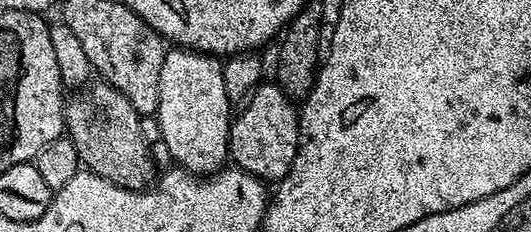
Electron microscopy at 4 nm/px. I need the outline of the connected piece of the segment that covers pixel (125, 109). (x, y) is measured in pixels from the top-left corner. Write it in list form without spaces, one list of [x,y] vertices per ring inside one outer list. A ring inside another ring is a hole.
[[[92,82],[73,91],[64,106],[66,136],[74,142],[81,165],[95,176],[114,182],[114,186],[135,192],[151,188],[158,176],[153,149],[142,138],[140,117],[126,94],[103,82]]]

